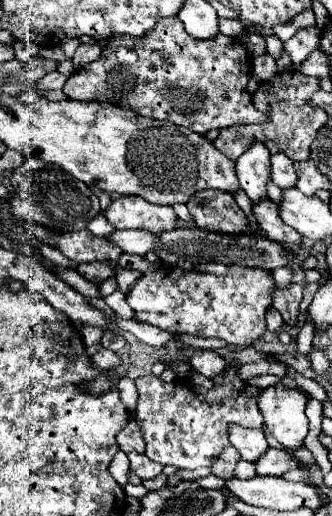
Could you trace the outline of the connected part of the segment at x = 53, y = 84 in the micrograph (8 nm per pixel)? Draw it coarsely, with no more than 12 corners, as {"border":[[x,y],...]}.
{"border":[[60,72],[46,74],[36,84],[36,94],[62,90],[68,78]]}

